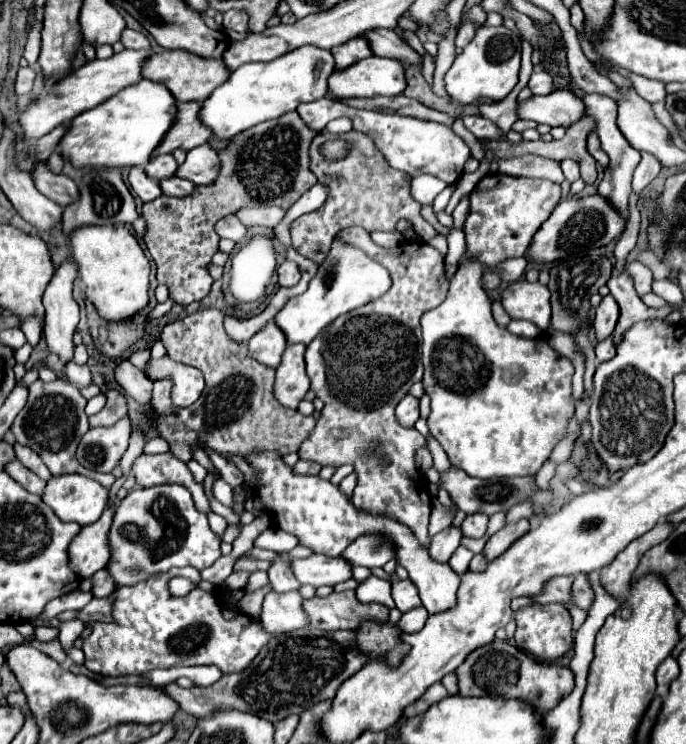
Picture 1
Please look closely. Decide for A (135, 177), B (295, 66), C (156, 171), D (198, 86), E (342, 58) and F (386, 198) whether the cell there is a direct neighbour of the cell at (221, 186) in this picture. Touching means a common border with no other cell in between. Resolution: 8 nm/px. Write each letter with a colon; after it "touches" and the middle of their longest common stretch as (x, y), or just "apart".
A: touches (154, 198)
B: touches (261, 122)
C: apart
D: apart
E: apart
F: touches (309, 160)

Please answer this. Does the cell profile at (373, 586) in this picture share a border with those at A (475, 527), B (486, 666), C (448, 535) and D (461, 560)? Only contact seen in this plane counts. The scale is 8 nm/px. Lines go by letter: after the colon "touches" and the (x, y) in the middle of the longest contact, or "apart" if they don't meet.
A: apart
B: apart
C: apart
D: apart

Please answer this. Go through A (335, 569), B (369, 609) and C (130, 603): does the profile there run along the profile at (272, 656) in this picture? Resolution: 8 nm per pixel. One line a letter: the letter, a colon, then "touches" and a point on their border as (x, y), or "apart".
A: apart
B: touches (328, 630)
C: touches (251, 661)

